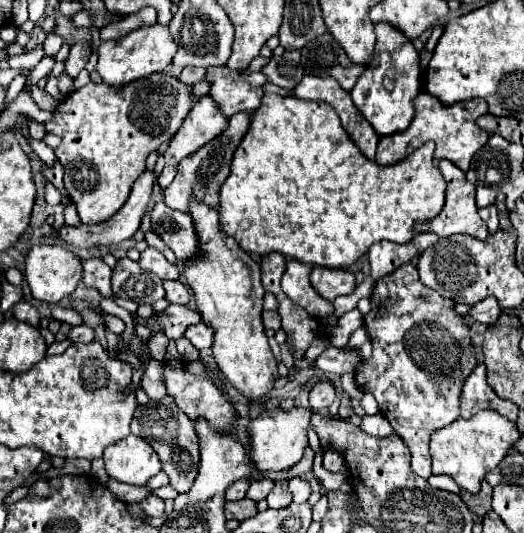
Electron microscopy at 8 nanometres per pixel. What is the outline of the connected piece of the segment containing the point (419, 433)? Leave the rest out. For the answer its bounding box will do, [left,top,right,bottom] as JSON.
[354,263,476,479]

